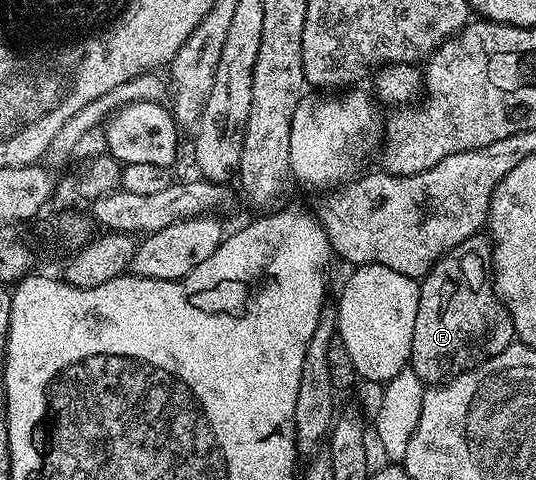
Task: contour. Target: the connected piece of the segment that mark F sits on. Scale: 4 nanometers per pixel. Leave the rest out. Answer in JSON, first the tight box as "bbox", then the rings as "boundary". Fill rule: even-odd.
{"bbox":[408,234,515,386],"boundary":[[[478,234],[467,238],[459,246],[450,248],[420,281],[419,310],[415,314],[408,367],[425,386],[437,386],[446,378],[460,376],[462,372],[468,372],[481,361],[488,360],[490,356],[499,354],[502,348],[508,348],[514,343],[515,333],[509,312],[497,299],[490,269],[486,267],[490,260],[490,241],[484,235]]]}

